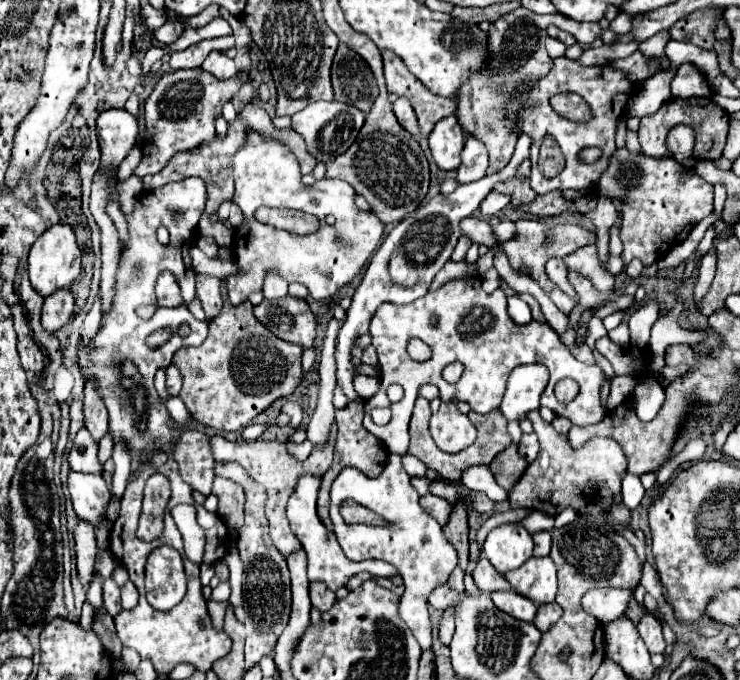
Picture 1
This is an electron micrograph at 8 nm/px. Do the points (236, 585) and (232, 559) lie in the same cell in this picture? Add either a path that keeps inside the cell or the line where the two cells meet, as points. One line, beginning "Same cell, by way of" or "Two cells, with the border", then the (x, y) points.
Same cell, by way of (236, 572)

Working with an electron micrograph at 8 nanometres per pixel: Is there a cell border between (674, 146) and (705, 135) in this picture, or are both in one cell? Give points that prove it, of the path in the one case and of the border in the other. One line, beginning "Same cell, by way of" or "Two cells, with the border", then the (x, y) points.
Two cells, with the border (672, 157), (667, 149), (668, 134), (670, 130), (674, 129), (675, 125), (686, 125), (695, 132), (693, 157), (698, 160)

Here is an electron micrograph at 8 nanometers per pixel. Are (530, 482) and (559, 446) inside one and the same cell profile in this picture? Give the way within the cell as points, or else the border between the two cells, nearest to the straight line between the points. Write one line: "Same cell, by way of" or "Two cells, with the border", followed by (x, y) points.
Same cell, by way of (553, 487), (562, 476)

